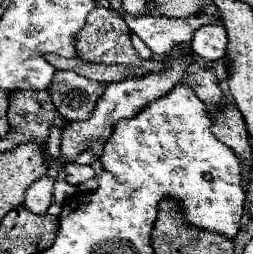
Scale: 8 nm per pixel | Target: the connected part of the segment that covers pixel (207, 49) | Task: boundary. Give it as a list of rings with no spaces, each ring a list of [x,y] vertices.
[[[212,21],[212,23],[206,23],[206,25],[200,25],[196,31],[194,31],[194,37],[192,37],[192,51],[198,55],[198,57],[204,57],[208,61],[216,61],[224,55],[226,51],[226,29]]]

